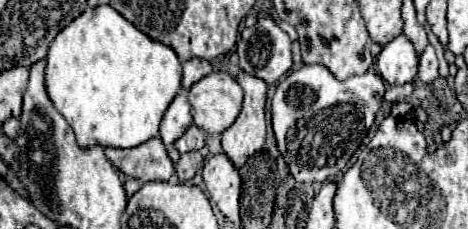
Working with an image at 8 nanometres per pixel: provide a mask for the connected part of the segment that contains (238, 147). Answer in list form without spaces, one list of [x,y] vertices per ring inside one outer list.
[[[246,72],[238,74],[244,90],[244,106],[236,122],[222,132],[222,150],[240,168],[252,154],[262,150],[266,140],[266,82]]]

